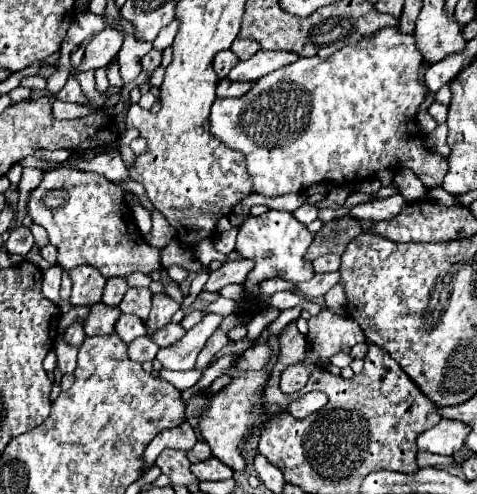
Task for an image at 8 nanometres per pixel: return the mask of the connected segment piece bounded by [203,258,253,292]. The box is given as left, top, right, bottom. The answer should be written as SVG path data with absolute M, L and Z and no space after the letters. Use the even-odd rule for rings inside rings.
M245 258L235 260L235 262L225 262L219 270L209 274L209 280L203 286L203 290L215 292L227 284L241 284L247 278L251 268L253 268L253 260L245 260Z

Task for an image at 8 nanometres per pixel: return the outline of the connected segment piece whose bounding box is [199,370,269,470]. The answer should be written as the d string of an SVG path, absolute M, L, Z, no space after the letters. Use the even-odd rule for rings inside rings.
M259 370L259 372L235 372L235 378L231 384L227 384L221 392L213 396L209 402L209 408L203 410L203 420L199 424L201 436L205 442L211 446L213 456L231 466L233 470L243 470L245 460L241 458L241 448L243 448L243 438L249 436L249 428L255 422L263 420L265 414L265 404L263 404L263 386L267 380L269 372Z

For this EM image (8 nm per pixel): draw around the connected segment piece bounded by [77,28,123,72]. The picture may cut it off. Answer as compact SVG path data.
M107 28L101 30L97 36L93 36L93 40L87 44L85 48L85 56L81 66L77 68L77 72L81 70L91 70L91 68L103 68L107 66L119 52L123 42L123 32L115 30L115 28Z

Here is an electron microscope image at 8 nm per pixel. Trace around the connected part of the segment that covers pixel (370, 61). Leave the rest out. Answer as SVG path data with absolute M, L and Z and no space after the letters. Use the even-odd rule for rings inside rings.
M383 28L381 32L373 32L373 36L361 38L357 44L337 50L327 60L299 58L277 72L269 72L261 80L255 80L253 88L241 98L217 98L209 114L211 134L245 156L255 194L269 198L303 192L315 182L345 184L363 180L391 166L395 170L411 168L431 188L443 182L447 160L423 148L423 134L415 124L417 108L425 98L419 84L421 64L423 56L415 48L413 34Z

